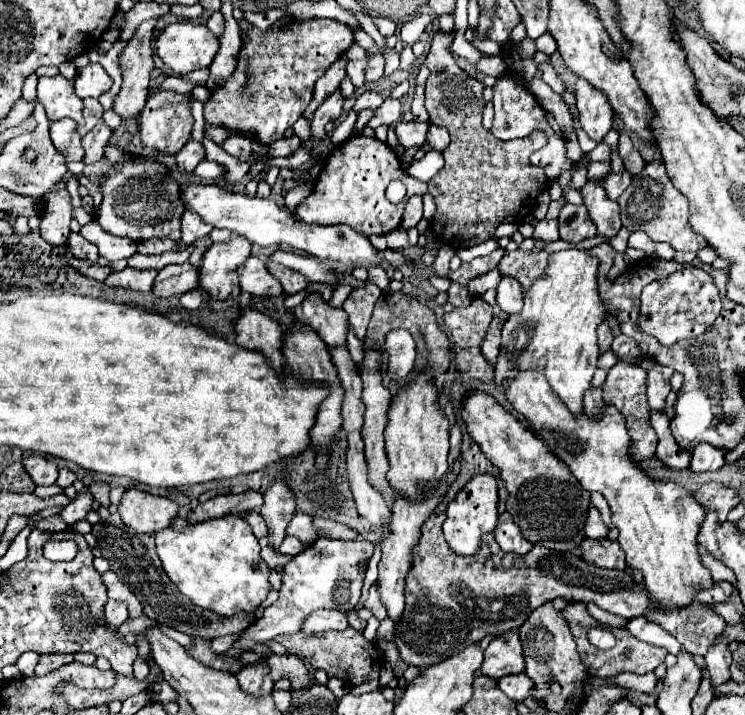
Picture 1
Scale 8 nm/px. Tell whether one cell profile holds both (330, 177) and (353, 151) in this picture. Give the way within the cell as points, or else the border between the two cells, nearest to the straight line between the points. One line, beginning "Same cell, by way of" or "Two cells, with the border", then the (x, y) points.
Same cell, by way of (339, 174), (350, 170), (348, 161)

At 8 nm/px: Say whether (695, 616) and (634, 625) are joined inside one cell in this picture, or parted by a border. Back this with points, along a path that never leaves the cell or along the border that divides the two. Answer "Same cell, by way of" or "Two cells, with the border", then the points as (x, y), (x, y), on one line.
Two cells, with the border (643, 615), (649, 622), (659, 624), (661, 628), (672, 634), (683, 645), (684, 651)

